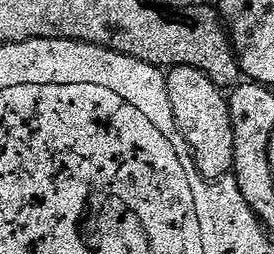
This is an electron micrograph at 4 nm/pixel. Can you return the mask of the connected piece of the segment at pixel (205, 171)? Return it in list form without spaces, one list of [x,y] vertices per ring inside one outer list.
[[[176,65],[166,74],[169,103],[175,116],[183,144],[191,153],[195,170],[207,181],[218,181],[235,168],[233,159],[233,123],[231,106],[224,90],[215,85],[202,73],[188,65]]]

